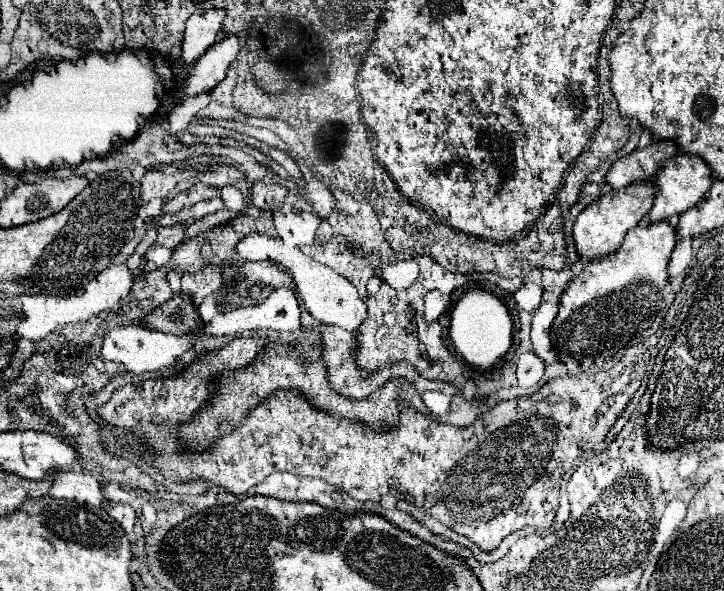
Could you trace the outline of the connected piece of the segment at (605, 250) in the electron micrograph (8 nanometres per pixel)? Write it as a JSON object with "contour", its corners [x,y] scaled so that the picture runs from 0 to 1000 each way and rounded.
{"contour":[[[880,305],[869,318],[844,321],[822,335],[797,365],[791,379],[791,399],[794,399],[794,416],[797,416],[800,433],[816,440],[816,437],[830,437],[830,433],[849,426],[860,413],[863,396],[872,386],[877,386],[885,376],[885,369],[896,359],[896,352],[902,349],[902,332],[905,332],[902,311],[896,305]]]}

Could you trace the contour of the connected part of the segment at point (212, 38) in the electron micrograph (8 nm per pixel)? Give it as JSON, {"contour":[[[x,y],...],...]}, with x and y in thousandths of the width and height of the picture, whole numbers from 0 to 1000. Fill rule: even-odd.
{"contour":[[[286,17],[280,24],[267,24],[258,34],[253,64],[253,105],[261,112],[275,95],[280,95],[302,64],[311,17]]]}

